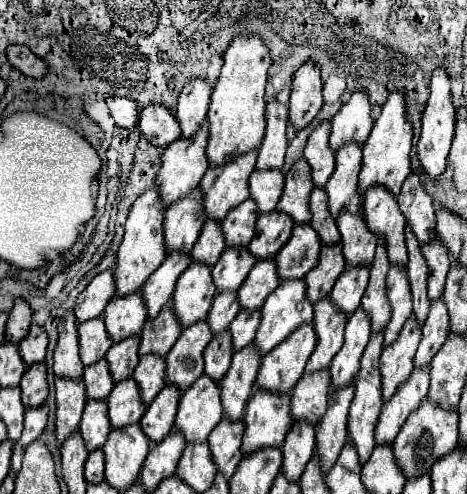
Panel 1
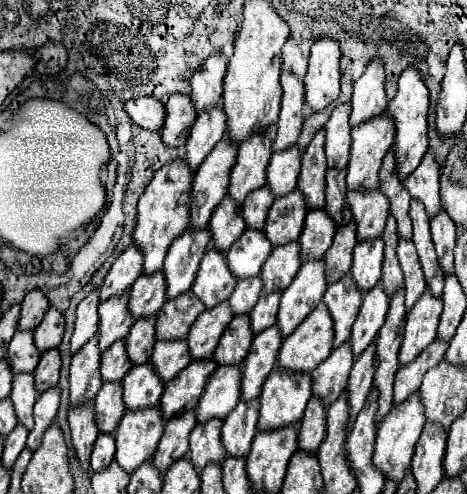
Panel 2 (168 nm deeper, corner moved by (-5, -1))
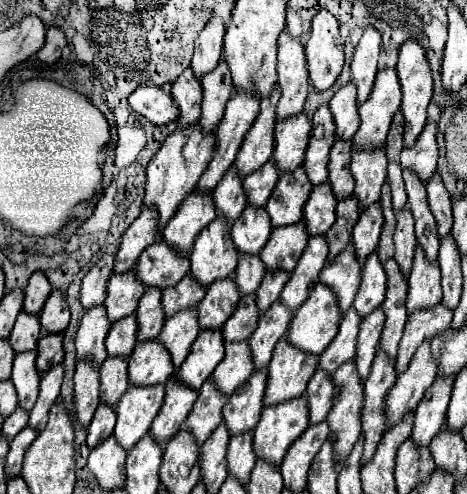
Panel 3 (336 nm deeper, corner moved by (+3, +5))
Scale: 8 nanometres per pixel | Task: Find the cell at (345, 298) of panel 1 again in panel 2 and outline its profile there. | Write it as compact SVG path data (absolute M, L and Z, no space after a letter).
M376 238L376 242L358 242L354 248L354 262L352 262L352 276L360 290L370 290L382 274L382 254L384 242Z

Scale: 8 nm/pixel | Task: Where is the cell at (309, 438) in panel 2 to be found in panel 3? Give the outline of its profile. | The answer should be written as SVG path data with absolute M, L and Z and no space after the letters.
M316 370L316 374L308 382L306 400L310 412L310 426L320 424L328 414L328 408L332 408L332 376Z

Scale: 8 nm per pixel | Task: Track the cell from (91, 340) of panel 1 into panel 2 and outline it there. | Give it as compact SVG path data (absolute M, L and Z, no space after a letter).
M128 292L118 298L108 298L98 308L100 314L100 350L106 350L120 338L128 336L134 320L128 314Z

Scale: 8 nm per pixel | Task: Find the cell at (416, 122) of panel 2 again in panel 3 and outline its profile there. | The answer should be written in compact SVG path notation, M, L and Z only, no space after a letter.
M404 42L396 66L402 86L402 114L404 114L404 146L414 146L426 124L426 108L432 96L430 66L424 48L418 42Z

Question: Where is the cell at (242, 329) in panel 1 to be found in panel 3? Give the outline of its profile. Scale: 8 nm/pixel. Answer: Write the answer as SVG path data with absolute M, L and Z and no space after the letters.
M268 272L264 276L260 288L256 290L256 306L258 306L260 314L264 314L270 308L270 304L274 304L278 300L288 278L290 278L288 272Z

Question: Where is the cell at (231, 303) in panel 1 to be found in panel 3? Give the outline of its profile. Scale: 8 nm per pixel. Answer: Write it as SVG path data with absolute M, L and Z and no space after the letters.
M240 256L236 272L234 272L234 282L236 288L242 296L254 294L256 288L260 286L260 280L264 278L264 264L260 264L258 256Z

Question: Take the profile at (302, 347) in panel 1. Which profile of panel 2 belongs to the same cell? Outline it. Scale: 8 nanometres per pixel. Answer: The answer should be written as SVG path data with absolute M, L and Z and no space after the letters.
M320 302L308 318L284 340L278 366L292 372L312 372L332 352L332 316Z

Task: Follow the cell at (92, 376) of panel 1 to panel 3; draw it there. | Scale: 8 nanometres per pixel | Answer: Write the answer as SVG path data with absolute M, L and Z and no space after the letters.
M132 316L118 320L112 324L108 336L106 336L106 352L108 356L122 356L128 358L136 346L136 322Z

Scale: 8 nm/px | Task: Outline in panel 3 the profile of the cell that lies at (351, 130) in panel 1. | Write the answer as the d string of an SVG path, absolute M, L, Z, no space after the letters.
M368 26L354 50L354 58L350 64L352 82L358 90L358 104L362 104L374 86L378 72L378 54L380 54L380 32Z

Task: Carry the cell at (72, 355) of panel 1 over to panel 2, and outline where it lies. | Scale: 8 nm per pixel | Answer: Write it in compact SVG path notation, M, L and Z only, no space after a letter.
M94 288L76 308L76 328L74 336L70 340L70 350L78 352L88 338L92 338L98 332L98 304L100 304L100 288Z

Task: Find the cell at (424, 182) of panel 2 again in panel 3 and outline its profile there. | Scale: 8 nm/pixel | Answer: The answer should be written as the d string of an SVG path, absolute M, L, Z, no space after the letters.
M428 122L422 130L422 136L416 140L412 148L404 148L400 156L402 170L412 170L424 184L434 176L438 160L438 144L436 144L436 124Z

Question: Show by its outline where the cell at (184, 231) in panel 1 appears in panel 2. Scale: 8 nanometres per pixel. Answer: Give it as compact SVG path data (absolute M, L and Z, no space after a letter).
M222 138L196 170L192 188L192 208L190 208L192 228L208 226L212 210L228 194L228 170L232 170L236 154L238 146L232 146L228 138Z

